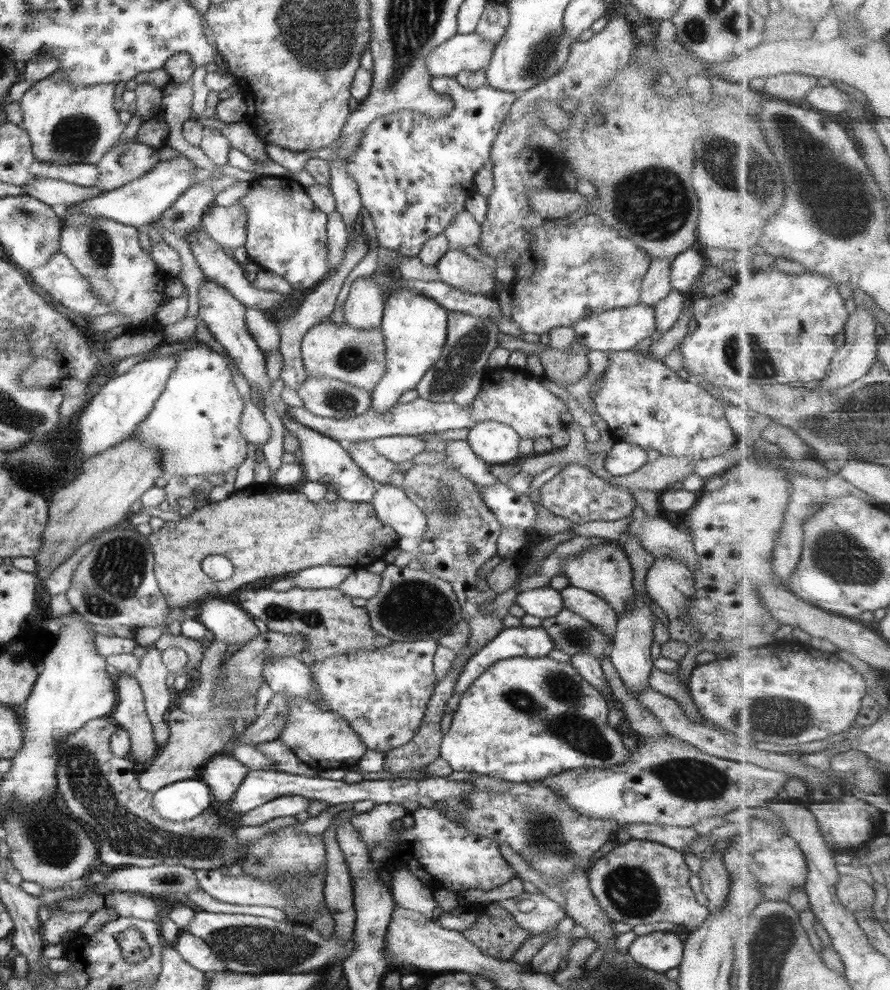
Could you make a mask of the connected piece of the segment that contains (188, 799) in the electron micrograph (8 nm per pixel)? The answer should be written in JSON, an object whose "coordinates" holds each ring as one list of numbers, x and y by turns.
{"coordinates":[[202,778,169,784,154,793,153,809,163,818,182,822,212,809,213,796]]}

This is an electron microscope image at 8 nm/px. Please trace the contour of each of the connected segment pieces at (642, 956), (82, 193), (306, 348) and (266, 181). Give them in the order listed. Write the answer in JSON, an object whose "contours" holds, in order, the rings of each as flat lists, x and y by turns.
{"contours":[[[653,932,637,936,626,950,630,959,650,970,665,973,680,966,684,942,676,932]],[[38,179,22,187,26,195,36,197,40,202,61,210,64,206,84,202,100,195,100,189,77,186,67,181]],[[330,318,312,325,301,340,301,357,305,370,314,377,340,380,362,391,372,392,387,370,385,342,381,327,357,329,348,323,336,324]],[[258,177,250,183,246,195,238,204,245,212,246,244,251,266,275,272,285,278,296,291,310,291,322,282,329,272,327,214,308,196,304,186,290,177]]]}

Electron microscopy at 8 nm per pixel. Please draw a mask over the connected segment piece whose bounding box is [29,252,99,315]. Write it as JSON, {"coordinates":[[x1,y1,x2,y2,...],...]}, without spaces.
{"coordinates":[[60,252,44,266,32,268,29,275,56,303,60,302,76,314,86,315,99,303,99,298,91,291,89,280]]}

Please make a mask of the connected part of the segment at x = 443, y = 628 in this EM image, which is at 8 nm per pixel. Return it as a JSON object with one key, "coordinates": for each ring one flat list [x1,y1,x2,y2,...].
{"coordinates":[[387,564,384,568,380,593,367,601,365,608,370,618,370,628,378,636,393,642,412,640,434,640,437,642,448,634,460,620,460,603,454,595,452,586,424,568,416,570,409,567]]}

